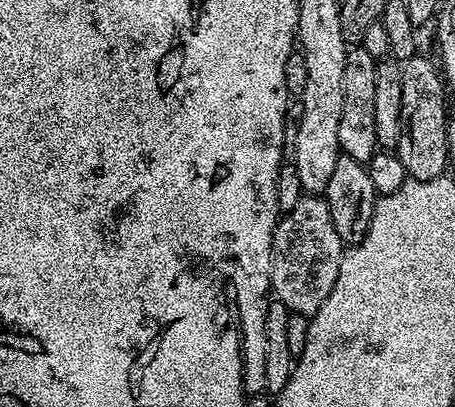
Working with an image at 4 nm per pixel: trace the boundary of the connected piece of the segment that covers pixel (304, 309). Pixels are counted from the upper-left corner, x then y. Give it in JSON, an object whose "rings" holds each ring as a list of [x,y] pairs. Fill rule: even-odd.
{"rings":[[[305,194],[294,204],[294,208],[283,211],[279,215],[276,227],[272,233],[272,289],[275,301],[286,304],[293,314],[311,316],[326,304],[330,292],[334,288],[334,280],[338,280],[338,268],[346,253],[346,244],[338,236],[332,223],[330,208],[323,197]]]}

